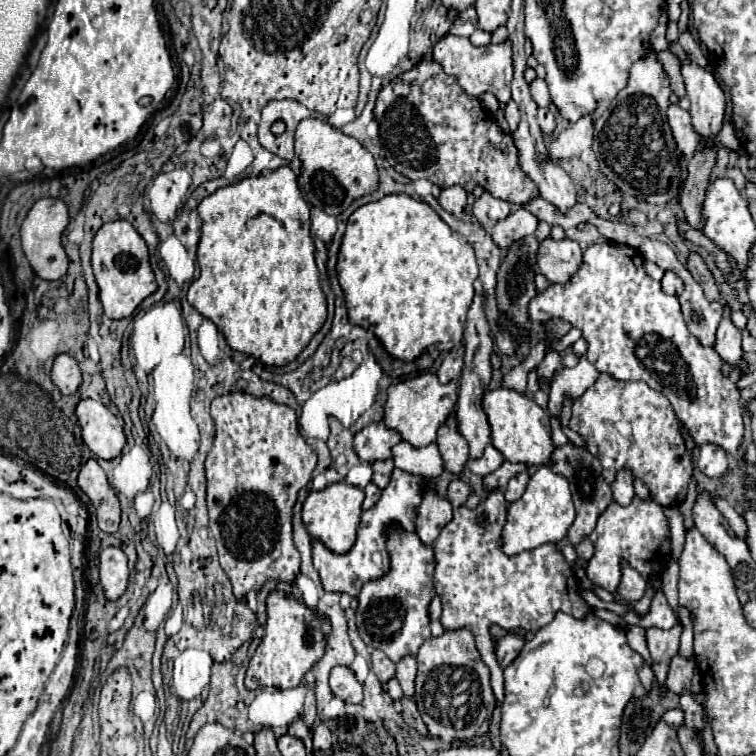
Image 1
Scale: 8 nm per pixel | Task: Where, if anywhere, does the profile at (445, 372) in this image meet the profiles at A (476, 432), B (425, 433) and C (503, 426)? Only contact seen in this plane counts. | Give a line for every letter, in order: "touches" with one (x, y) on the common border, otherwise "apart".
A: touches (463, 362)
B: touches (446, 382)
C: apart

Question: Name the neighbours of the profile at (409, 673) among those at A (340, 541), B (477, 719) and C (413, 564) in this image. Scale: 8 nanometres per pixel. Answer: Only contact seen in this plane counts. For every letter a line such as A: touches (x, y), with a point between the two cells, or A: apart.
A: apart
B: touches (415, 677)
C: touches (404, 657)

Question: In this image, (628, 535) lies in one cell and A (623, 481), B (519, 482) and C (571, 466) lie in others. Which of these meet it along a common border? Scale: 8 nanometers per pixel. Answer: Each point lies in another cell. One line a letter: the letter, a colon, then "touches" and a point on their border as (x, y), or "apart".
A: touches (623, 505)
B: apart
C: touches (598, 517)

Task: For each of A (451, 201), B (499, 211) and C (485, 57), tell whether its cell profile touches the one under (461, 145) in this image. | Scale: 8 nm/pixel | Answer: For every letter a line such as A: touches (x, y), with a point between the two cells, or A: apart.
A: touches (458, 185)
B: touches (498, 197)
C: touches (453, 76)

